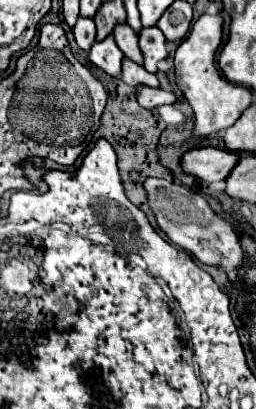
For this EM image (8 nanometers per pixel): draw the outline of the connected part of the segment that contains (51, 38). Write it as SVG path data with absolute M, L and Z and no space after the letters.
M44 24L40 28L40 48L56 48L56 52L64 52L64 56L68 56L68 60L72 60L72 50L68 44L68 38L64 34L64 30L58 24Z

